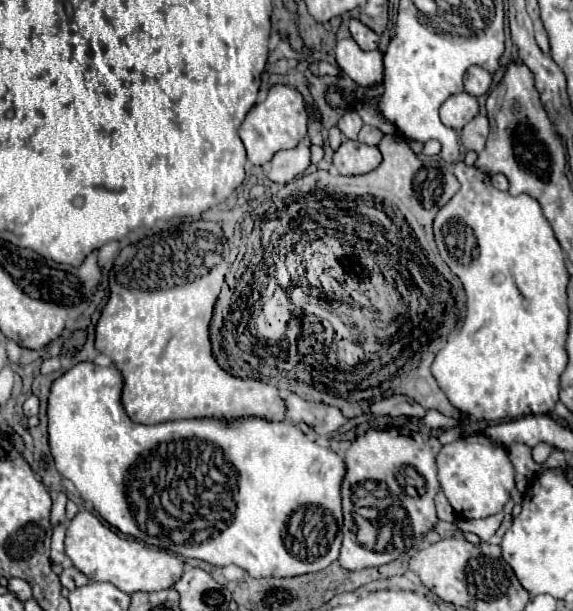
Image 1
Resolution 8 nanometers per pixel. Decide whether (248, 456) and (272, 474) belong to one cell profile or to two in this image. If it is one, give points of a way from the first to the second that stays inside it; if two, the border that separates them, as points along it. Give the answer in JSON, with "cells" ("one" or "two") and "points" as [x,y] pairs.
{"cells":"one","points":[[260,466]]}

